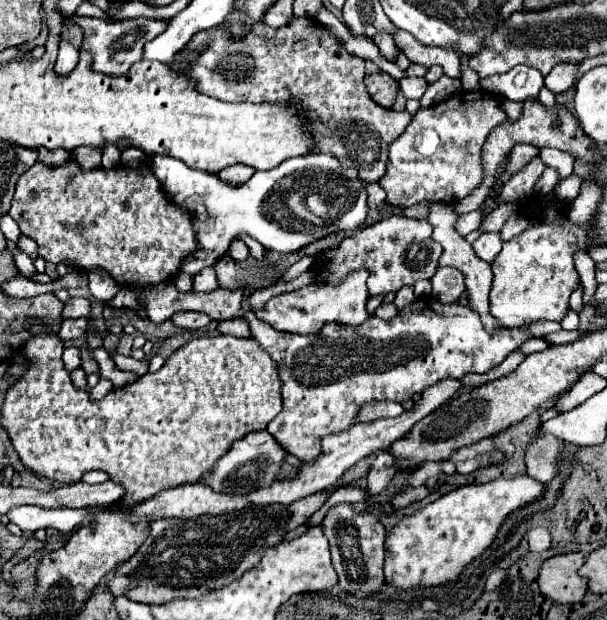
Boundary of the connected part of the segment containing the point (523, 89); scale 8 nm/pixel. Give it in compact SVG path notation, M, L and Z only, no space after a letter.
M516 65L504 75L492 75L482 79L484 89L500 91L504 93L504 97L512 101L522 101L526 97L536 99L542 85L544 85L542 73L530 65Z

